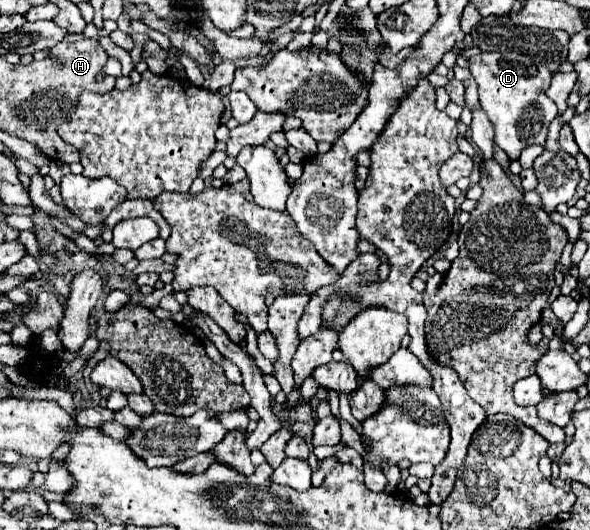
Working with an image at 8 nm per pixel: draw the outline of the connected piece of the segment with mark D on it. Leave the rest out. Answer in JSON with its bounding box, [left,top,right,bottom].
[469,51,557,159]

